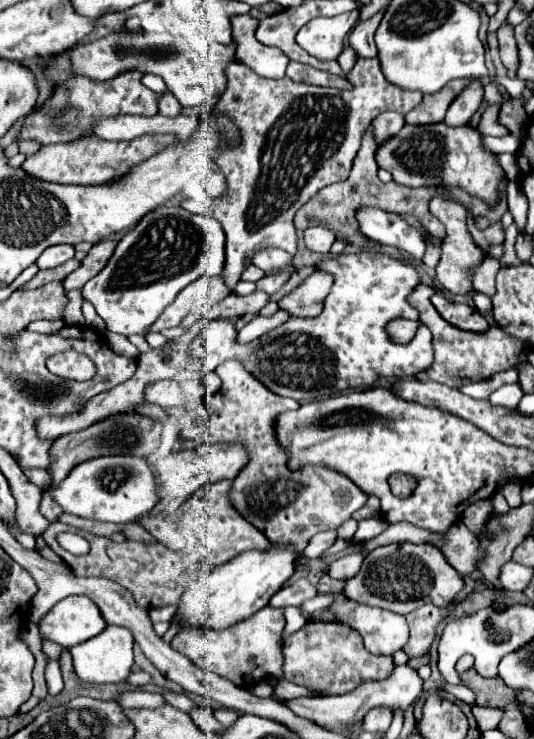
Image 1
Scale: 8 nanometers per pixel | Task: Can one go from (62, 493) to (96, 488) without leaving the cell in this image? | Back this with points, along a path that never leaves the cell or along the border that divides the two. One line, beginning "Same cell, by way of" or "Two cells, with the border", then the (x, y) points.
Same cell, by way of (85, 485)

